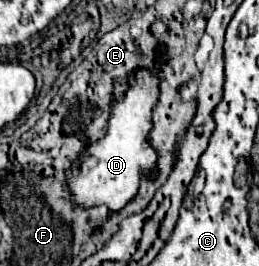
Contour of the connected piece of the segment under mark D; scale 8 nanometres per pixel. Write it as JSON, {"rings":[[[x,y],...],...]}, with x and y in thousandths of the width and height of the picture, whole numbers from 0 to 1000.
{"rings":[[[614,165],[598,180],[598,241],[591,256],[529,256],[506,286],[498,286],[498,323],[490,338],[475,346],[475,368],[444,368],[429,383],[429,429],[421,429],[421,451],[413,451],[413,496],[398,519],[367,526],[359,541],[336,541],[328,564],[313,564],[305,579],[305,609],[290,632],[274,639],[251,639],[251,677],[259,677],[259,707],[266,707],[266,752],[282,774],[305,774],[305,782],[367,782],[367,774],[390,774],[405,767],[413,789],[421,789],[421,820],[459,797],[467,782],[483,782],[537,722],[537,699],[544,699],[544,669],[568,662],[575,677],[598,669],[606,654],[606,602],[614,602],[614,579],[606,564],[575,541],[575,496],[591,489],[591,414],[614,383],[614,316],[622,316],[622,293],[614,293],[614,271],[645,248],[645,218],[637,218],[637,173]]]}

